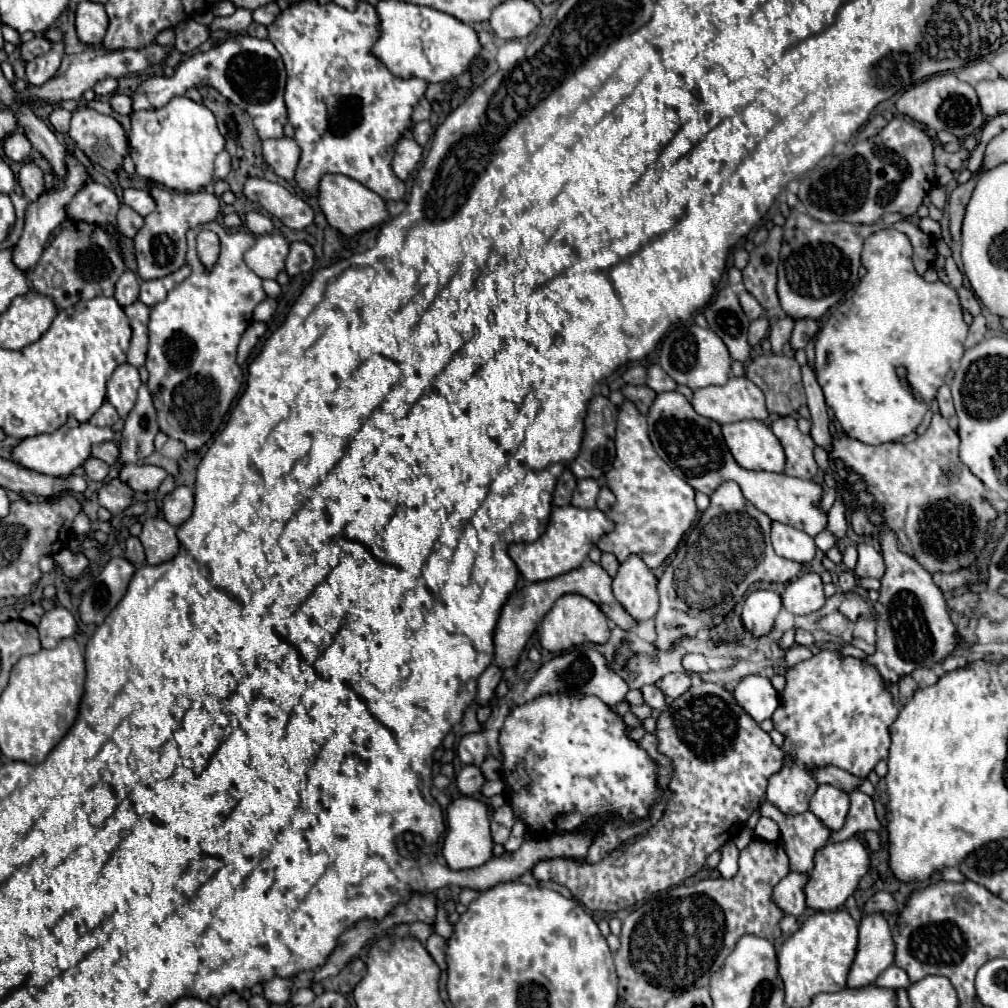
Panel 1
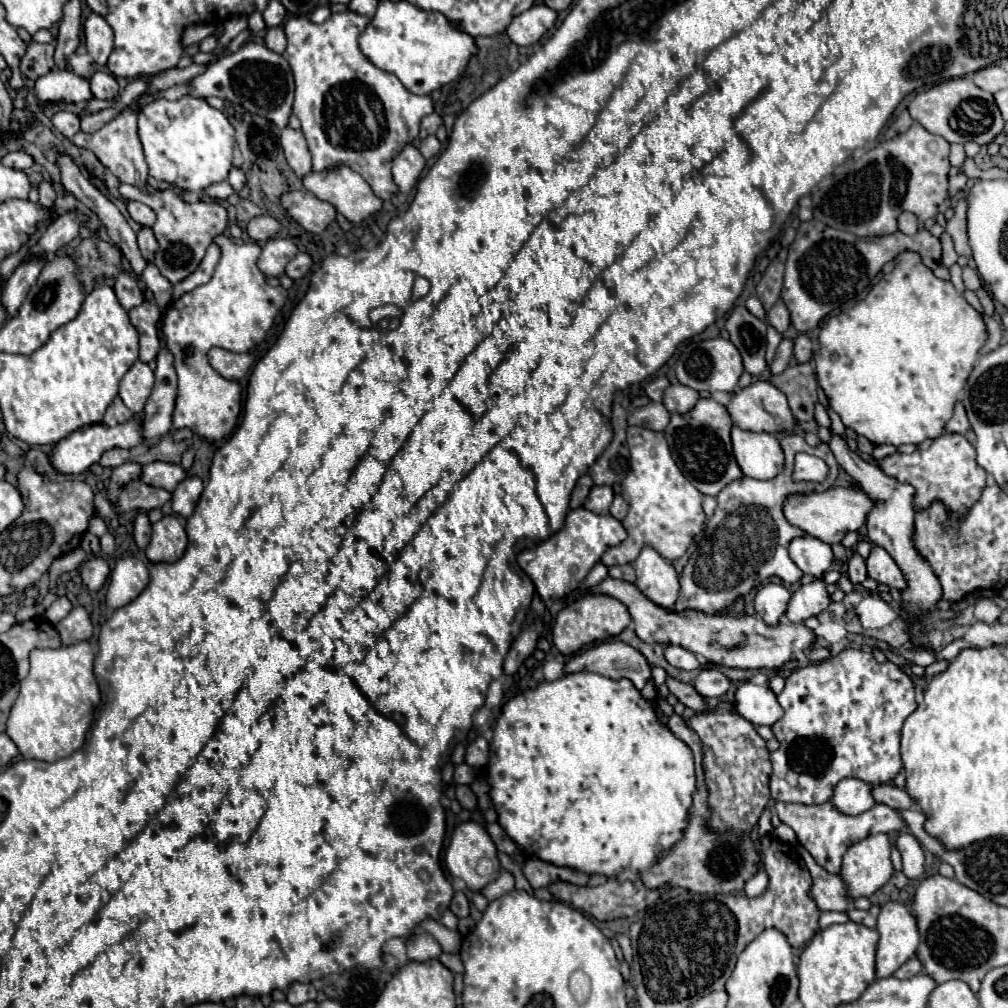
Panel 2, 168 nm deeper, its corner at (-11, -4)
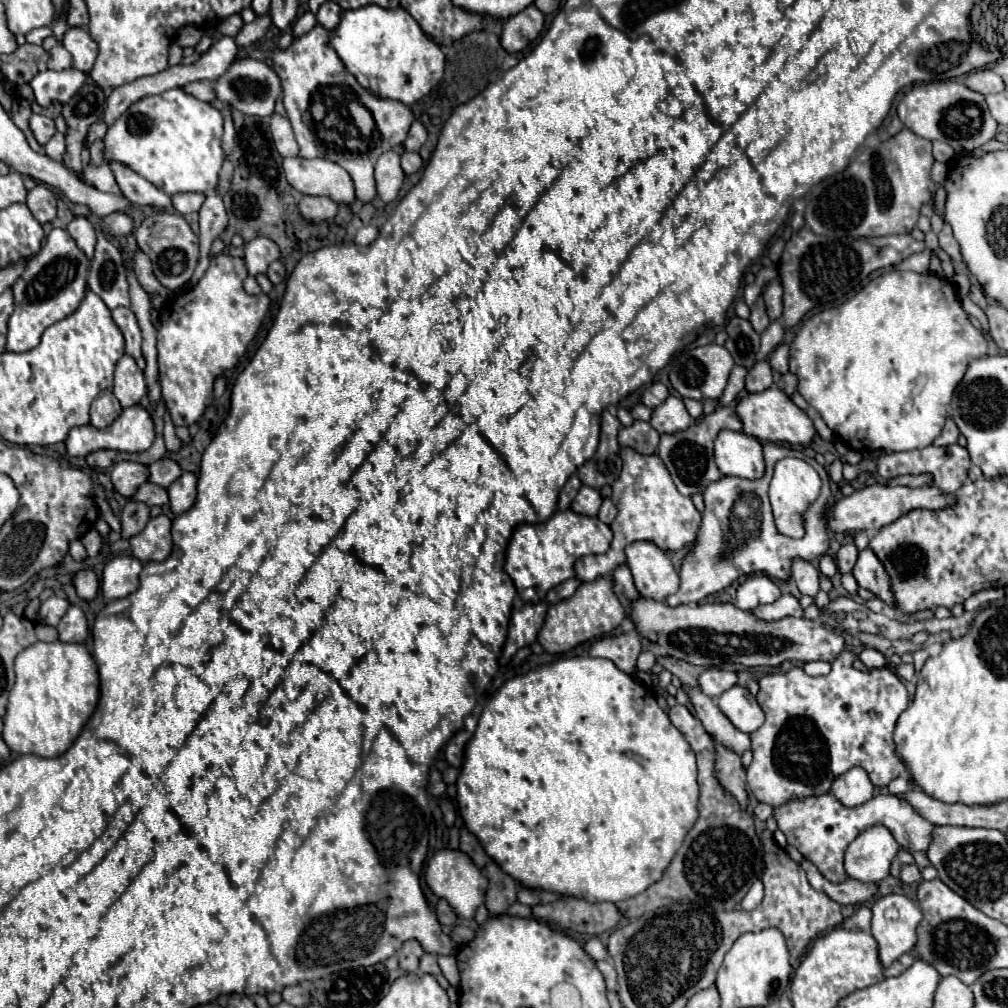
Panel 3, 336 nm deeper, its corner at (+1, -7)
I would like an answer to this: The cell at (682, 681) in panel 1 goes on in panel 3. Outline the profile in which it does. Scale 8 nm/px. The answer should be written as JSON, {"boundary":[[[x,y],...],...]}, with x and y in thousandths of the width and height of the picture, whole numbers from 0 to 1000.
{"boundary":[[[700,664],[700,666],[692,672],[692,680],[694,680],[694,684],[696,684],[702,691],[712,691],[712,689],[716,689],[720,684],[724,684],[726,680],[730,680],[730,668],[726,668],[726,666],[716,666],[716,664]]]}

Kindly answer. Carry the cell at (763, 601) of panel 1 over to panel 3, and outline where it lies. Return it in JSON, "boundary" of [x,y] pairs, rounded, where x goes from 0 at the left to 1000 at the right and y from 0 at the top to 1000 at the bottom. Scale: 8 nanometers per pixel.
{"boundary":[[[748,570],[738,580],[732,582],[730,602],[736,606],[748,606],[752,600],[768,598],[774,592],[774,584],[760,570]]]}

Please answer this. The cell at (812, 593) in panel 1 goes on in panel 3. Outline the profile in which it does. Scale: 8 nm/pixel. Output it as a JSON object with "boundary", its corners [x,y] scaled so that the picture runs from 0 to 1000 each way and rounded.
{"boundary":[[[780,588],[776,590],[770,598],[764,598],[764,600],[758,600],[758,602],[750,602],[750,606],[746,606],[750,612],[758,614],[758,616],[772,616],[772,614],[778,614],[778,612],[796,612],[798,604],[794,600],[794,596]]]}

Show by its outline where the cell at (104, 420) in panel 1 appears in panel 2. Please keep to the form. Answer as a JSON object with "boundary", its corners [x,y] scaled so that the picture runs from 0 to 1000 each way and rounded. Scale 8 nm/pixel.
{"boundary":[[[115,393],[115,395],[109,399],[109,403],[107,403],[105,411],[103,411],[103,421],[105,421],[105,423],[115,423],[115,421],[121,421],[121,419],[129,417],[131,413],[133,413],[133,411],[123,403],[123,399],[119,397],[119,393]]]}

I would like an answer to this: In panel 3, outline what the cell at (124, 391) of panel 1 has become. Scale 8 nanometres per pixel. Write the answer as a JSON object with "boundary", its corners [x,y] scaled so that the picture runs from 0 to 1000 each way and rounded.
{"boundary":[[[123,352],[115,360],[113,368],[113,392],[119,398],[121,406],[137,402],[139,396],[145,392],[145,378],[143,370],[137,366],[135,358],[127,352]]]}

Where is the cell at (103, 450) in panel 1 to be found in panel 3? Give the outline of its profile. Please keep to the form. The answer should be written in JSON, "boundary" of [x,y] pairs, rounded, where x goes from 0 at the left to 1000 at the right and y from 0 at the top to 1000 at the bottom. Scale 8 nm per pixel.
{"boundary":[[[101,445],[101,447],[93,447],[85,453],[85,459],[91,463],[91,465],[105,465],[113,459],[113,453],[115,453],[115,447],[107,447],[107,445]]]}

